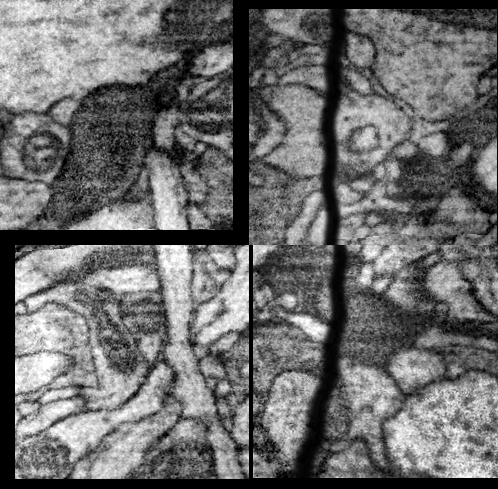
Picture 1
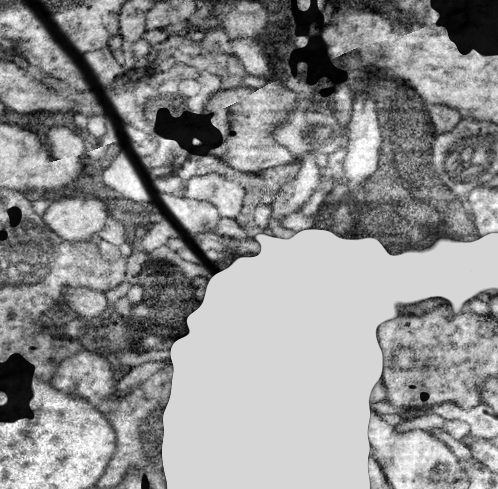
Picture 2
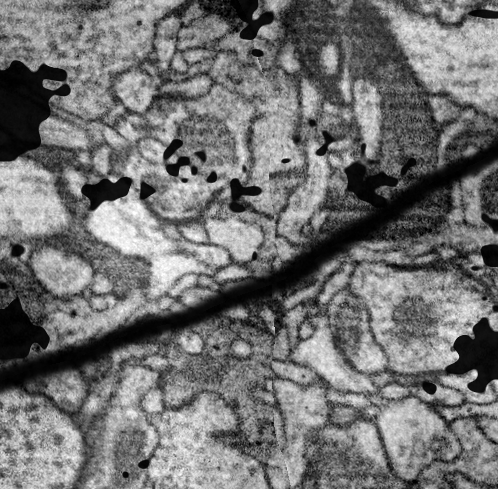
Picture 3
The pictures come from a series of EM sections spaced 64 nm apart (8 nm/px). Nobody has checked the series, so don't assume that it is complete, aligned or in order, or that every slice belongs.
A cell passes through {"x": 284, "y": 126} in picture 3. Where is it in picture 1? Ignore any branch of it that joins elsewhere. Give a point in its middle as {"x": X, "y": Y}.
{"x": 301, "y": 155}

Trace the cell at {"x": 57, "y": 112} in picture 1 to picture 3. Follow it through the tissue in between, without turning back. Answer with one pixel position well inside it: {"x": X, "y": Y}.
{"x": 442, "y": 109}

